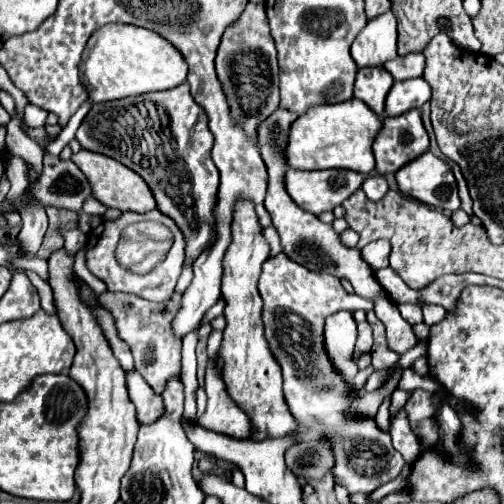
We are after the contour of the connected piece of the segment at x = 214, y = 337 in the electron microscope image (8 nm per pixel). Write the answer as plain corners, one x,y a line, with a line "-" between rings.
214,331
210,337
208,337
208,359
216,359
218,355
218,349
220,349
220,341
222,341
223,331

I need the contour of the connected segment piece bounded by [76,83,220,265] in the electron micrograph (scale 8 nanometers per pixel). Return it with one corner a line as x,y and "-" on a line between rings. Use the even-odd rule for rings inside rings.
182,83
180,87
158,91
152,95
136,95
132,99
118,99
116,103
96,103
84,117
82,125
76,131
76,139
80,141
82,149
108,155
120,163
126,165
126,151
134,149
138,163
132,167
142,179
146,179
154,199
156,207
174,219
174,223
180,227
186,239
186,259
184,265
192,265
202,251
206,251
216,241
216,195
218,195
218,171
212,163
210,151
212,151
212,133
208,129
208,115
204,115
204,109
192,99
190,87

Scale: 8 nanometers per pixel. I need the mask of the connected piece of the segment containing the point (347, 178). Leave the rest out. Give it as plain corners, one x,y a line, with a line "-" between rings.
288,169
284,175
284,185
290,199
308,213
320,215
322,211
332,211
348,195
360,189
364,175
358,171
344,169
324,169
324,171
296,171

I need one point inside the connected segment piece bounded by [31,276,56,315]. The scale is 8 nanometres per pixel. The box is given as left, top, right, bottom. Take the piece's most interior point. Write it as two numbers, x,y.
44,290

